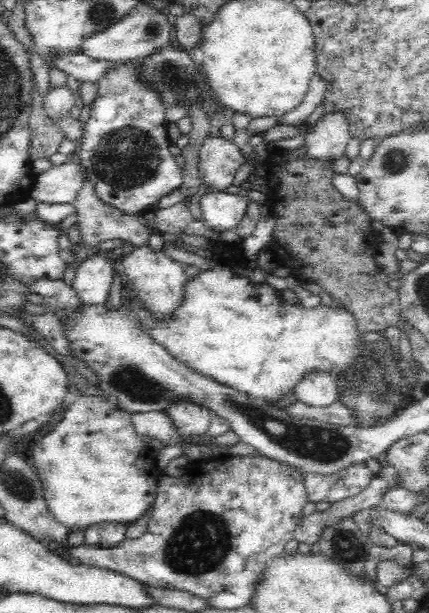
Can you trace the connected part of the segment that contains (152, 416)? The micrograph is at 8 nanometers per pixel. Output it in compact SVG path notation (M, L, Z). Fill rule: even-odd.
M166 410L163 412L147 411L147 413L125 412L131 415L132 425L139 436L149 436L153 439L157 439L163 443L163 447L173 447L176 446L177 443L183 441L183 437L179 434L175 423L171 420L171 416Z

